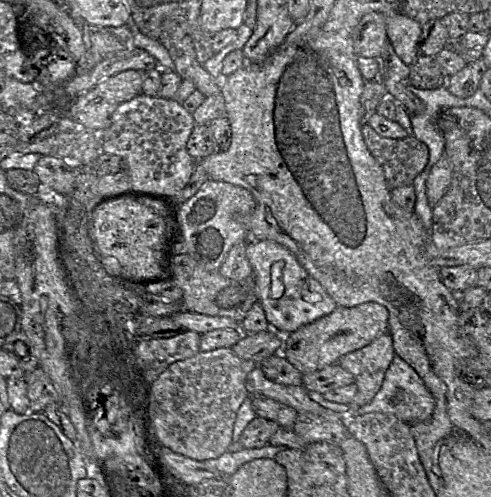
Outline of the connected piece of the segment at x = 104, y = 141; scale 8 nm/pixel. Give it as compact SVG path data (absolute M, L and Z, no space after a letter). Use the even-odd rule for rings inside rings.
M141 93L117 107L110 127L100 132L101 151L123 159L131 188L176 196L188 183L197 163L186 147L195 125L192 114L176 100Z

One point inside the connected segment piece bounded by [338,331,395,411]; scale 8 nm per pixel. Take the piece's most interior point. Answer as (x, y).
(368, 365)

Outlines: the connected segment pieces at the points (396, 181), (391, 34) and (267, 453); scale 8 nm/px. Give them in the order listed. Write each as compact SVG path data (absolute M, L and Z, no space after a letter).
M362 124L361 132L366 146L383 170L390 191L412 185L426 168L429 149L413 136L402 139L382 137L368 124Z
M401 12L385 15L389 44L397 56L410 66L419 55L418 40L421 35L421 23Z
M267 445L262 448L246 449L240 452L225 452L219 458L204 461L209 469L215 469L222 476L233 475L243 464L255 459L267 458L274 459L275 456L287 448L284 446Z

